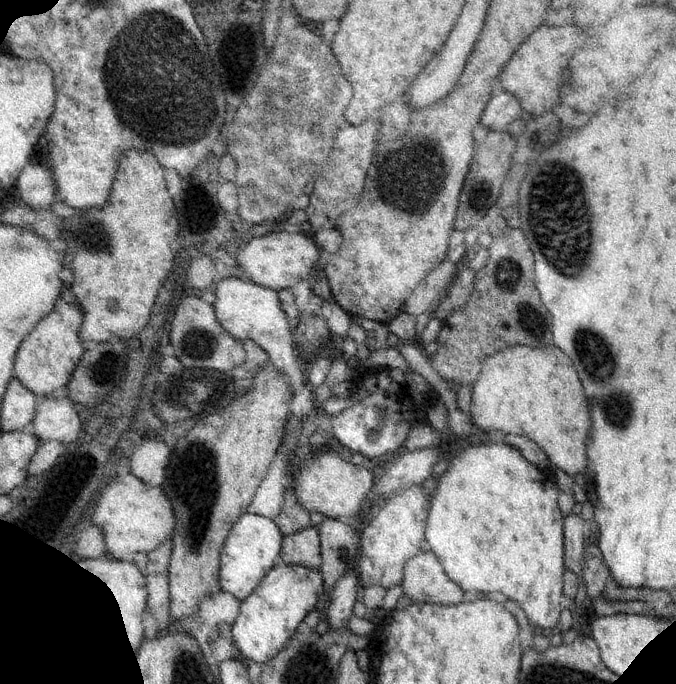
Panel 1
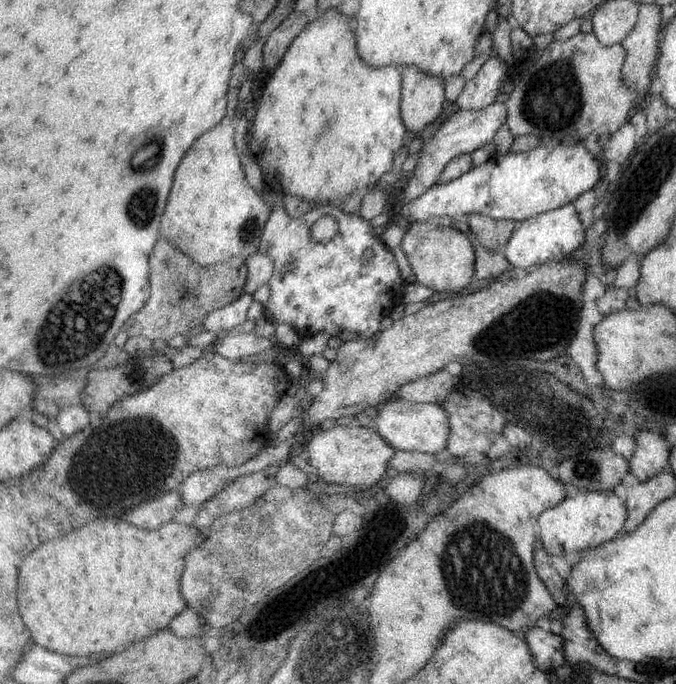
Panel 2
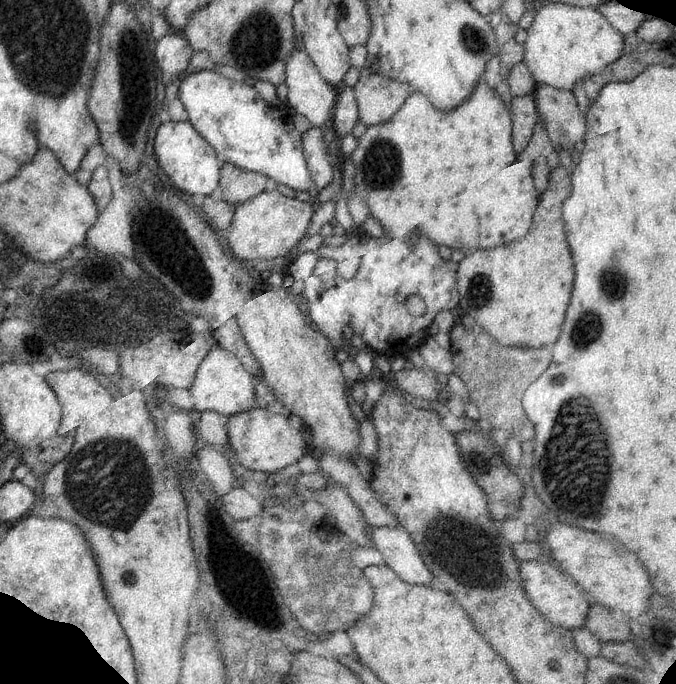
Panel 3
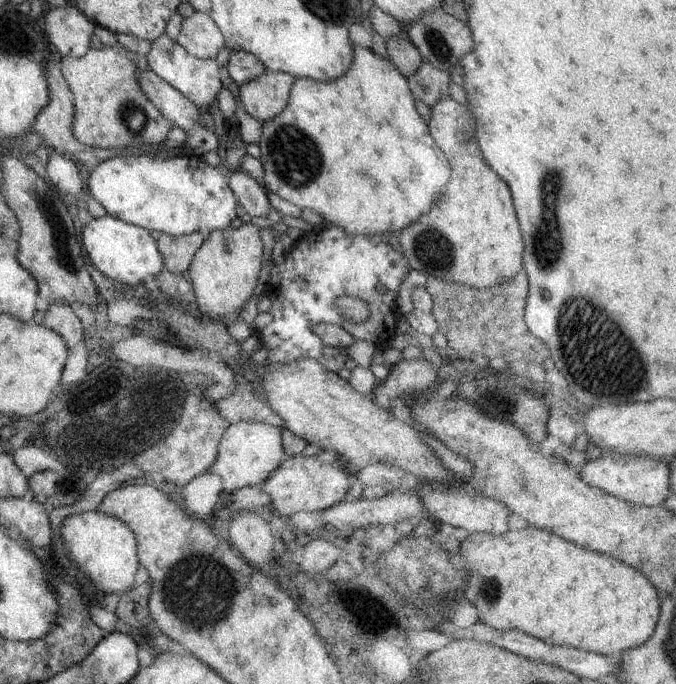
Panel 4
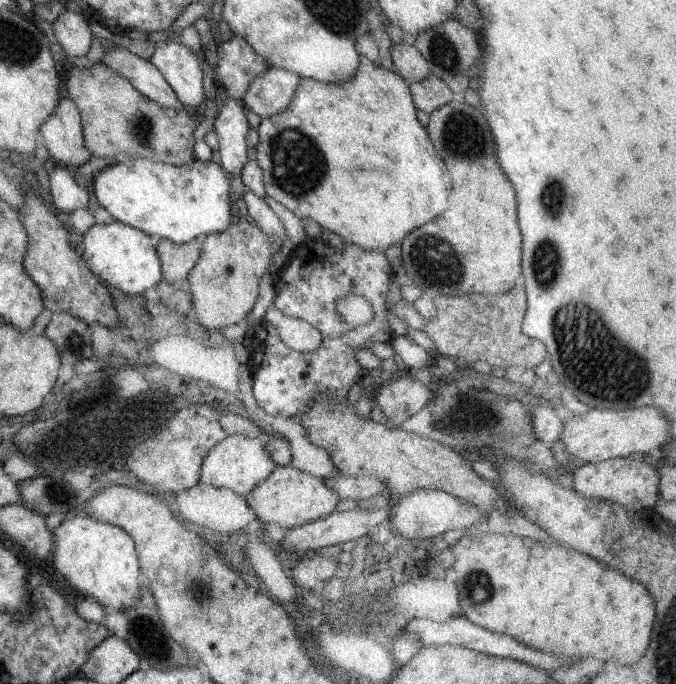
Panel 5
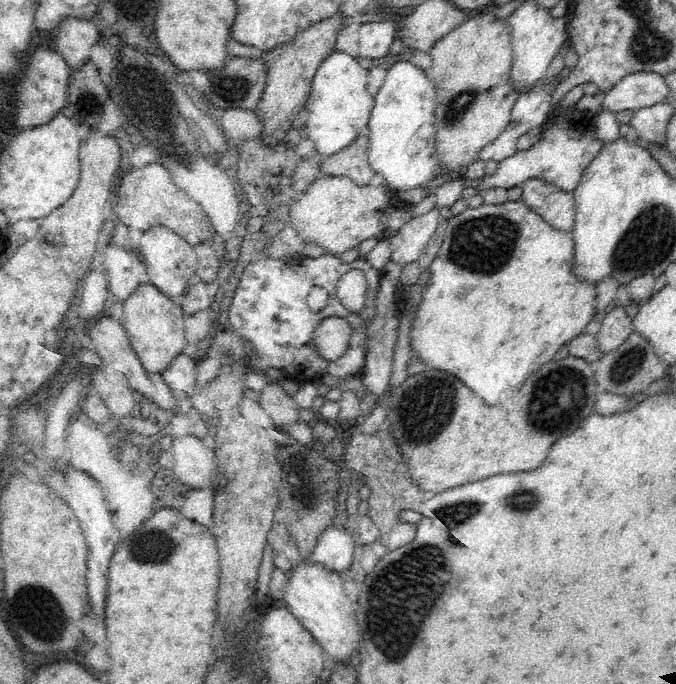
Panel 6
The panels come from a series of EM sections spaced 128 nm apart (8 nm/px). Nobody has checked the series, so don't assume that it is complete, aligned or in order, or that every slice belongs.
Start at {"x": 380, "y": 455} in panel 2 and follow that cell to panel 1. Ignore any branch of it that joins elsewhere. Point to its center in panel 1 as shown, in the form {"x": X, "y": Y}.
{"x": 281, "y": 260}

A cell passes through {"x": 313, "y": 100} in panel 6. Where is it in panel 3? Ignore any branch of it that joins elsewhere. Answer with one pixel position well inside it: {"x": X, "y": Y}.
{"x": 190, "y": 163}

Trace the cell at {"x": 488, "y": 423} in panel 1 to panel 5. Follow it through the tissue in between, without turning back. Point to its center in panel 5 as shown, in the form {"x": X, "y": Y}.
{"x": 474, "y": 249}

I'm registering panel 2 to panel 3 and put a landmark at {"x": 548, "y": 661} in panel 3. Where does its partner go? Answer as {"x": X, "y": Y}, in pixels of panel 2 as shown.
{"x": 9, "y": 539}

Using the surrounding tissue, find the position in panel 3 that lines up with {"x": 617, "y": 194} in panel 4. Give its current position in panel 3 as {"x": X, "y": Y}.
{"x": 666, "y": 340}

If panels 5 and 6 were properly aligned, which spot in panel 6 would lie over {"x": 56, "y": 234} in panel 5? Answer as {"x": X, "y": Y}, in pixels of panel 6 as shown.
{"x": 347, "y": 34}

